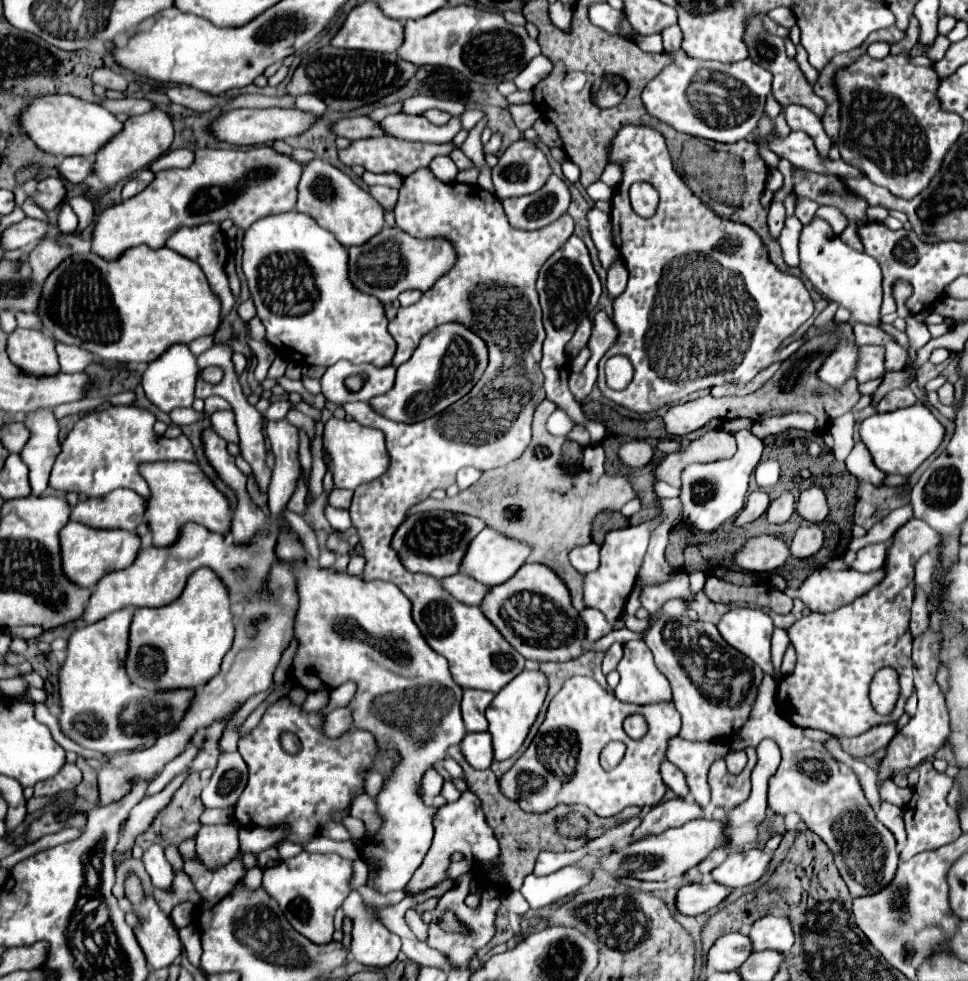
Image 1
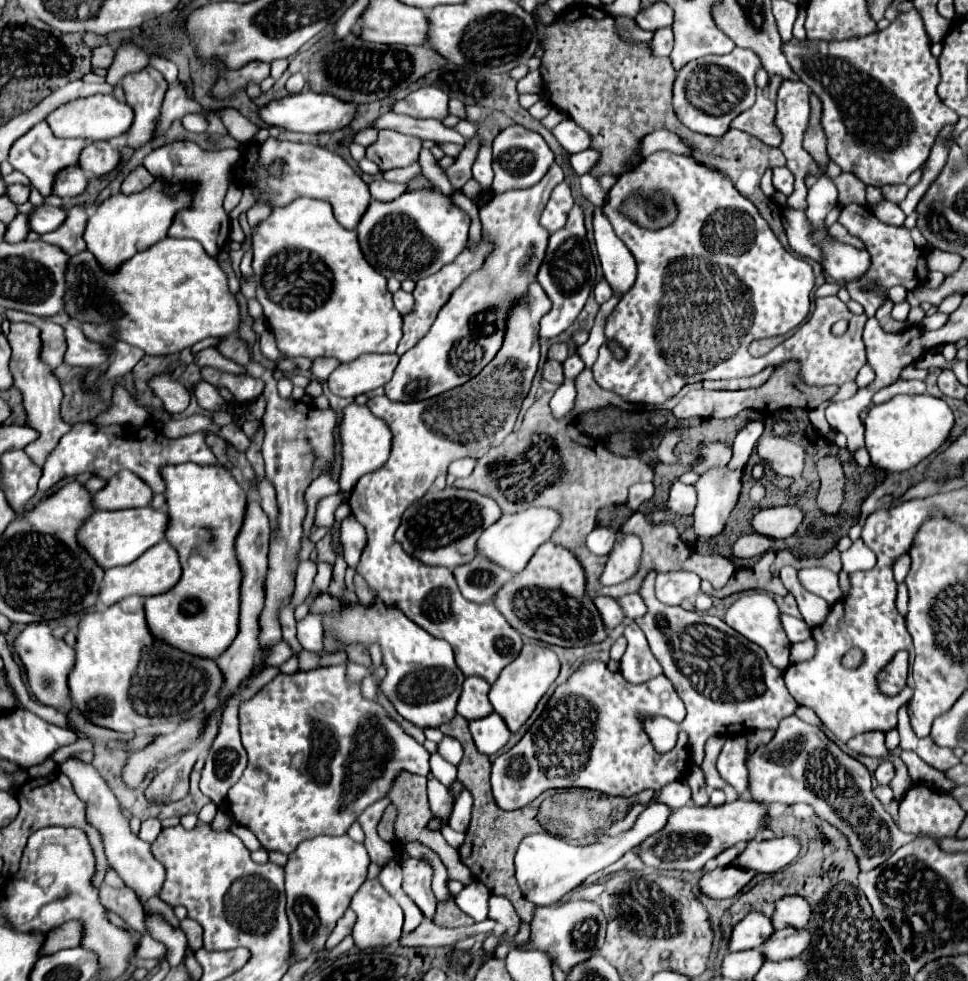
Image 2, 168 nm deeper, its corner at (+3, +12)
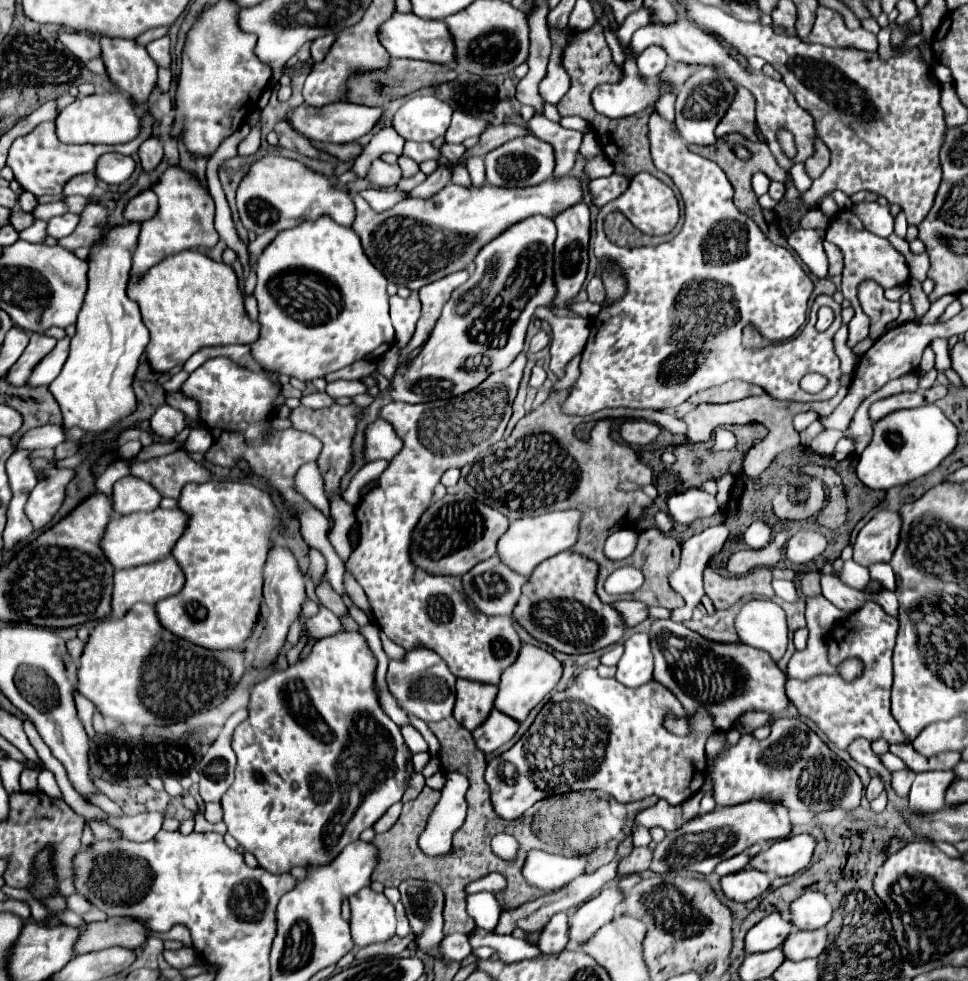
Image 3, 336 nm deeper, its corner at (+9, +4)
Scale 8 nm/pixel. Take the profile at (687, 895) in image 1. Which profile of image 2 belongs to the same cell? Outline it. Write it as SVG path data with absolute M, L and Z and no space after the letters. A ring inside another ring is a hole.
M727 866L727 868L715 868L707 872L701 880L701 890L719 900L719 898L733 898L737 896L755 876L757 872L745 870L739 866Z

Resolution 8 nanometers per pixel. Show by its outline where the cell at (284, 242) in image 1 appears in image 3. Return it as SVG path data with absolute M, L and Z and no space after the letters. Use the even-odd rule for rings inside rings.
M321 216L319 220L311 222L311 220L303 220L303 224L297 224L295 228L283 230L279 232L273 242L263 250L263 254L257 258L255 262L255 272L257 272L257 286L253 296L257 298L259 304L259 324L261 324L261 336L257 342L251 344L251 352L253 358L271 372L277 374L287 374L287 376L295 376L301 382L311 382L313 378L323 378L329 372L335 372L339 368L345 368L357 360L379 360L393 344L395 344L395 328L391 324L389 318L389 296L387 296L387 280L381 276L381 272L369 262L369 258L363 254L359 236L345 226L335 224L335 220L331 220L329 216Z

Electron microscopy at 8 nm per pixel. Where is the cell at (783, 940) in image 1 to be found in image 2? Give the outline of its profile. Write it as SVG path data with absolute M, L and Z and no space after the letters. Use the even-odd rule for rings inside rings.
M791 894L779 900L775 916L773 916L773 926L775 928L805 928L811 920L811 906L807 898Z

